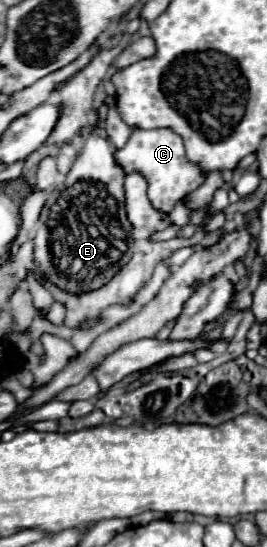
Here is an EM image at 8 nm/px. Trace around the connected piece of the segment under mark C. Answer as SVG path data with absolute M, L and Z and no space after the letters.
M133 128L133 134L129 136L127 144L119 150L115 150L115 162L123 168L125 174L137 172L145 176L147 180L147 196L159 212L169 214L173 206L181 200L185 200L193 190L197 190L205 182L205 172L199 164L193 164L185 156L185 144L179 134L175 134L171 128Z

